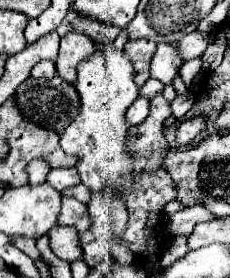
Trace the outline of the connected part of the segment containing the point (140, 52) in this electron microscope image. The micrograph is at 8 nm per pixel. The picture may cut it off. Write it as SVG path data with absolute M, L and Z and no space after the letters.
M128 40L124 50L130 54L136 70L136 82L138 86L144 86L146 80L150 78L150 60L156 52L156 44L150 40Z

